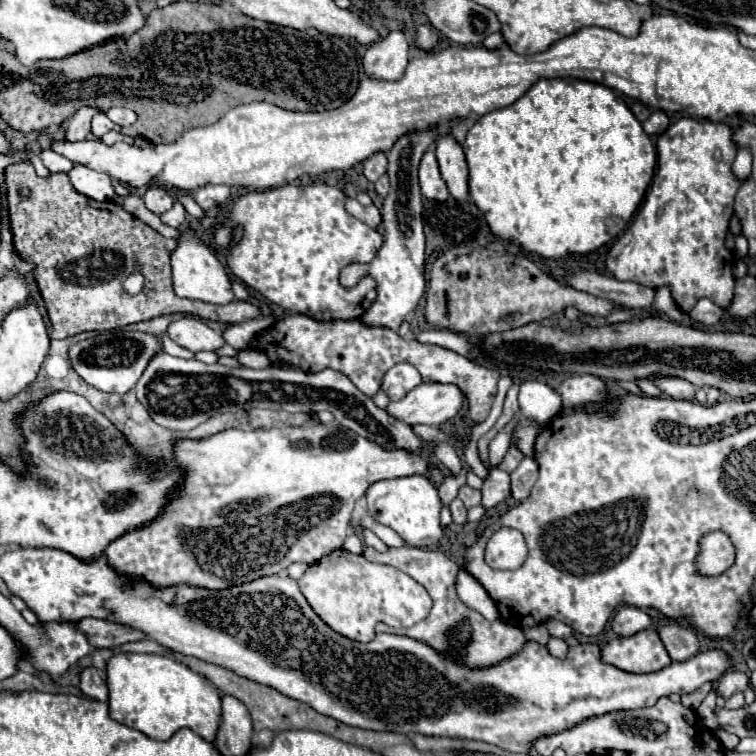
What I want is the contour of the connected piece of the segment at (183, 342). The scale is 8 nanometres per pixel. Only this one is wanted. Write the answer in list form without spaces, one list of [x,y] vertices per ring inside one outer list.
[[[183,316],[169,324],[167,334],[171,340],[175,340],[179,346],[199,352],[199,350],[217,350],[225,344],[223,336],[211,330],[207,324],[203,324],[199,318]]]

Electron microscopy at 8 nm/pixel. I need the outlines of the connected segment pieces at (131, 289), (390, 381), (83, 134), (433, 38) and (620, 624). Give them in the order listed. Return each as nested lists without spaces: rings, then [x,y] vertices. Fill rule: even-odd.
[[[141,272],[131,274],[131,276],[123,282],[123,288],[125,288],[129,294],[139,294],[139,292],[143,290],[143,274],[141,274]]]
[[[397,364],[393,368],[389,368],[383,376],[383,384],[381,390],[389,396],[389,400],[397,402],[401,400],[409,390],[413,390],[415,386],[419,386],[421,374],[411,366],[411,364]]]
[[[81,108],[73,114],[73,118],[69,120],[67,132],[65,132],[65,140],[69,142],[81,142],[87,138],[89,128],[91,128],[91,118],[99,112],[99,108]]]
[[[427,24],[427,26],[421,26],[421,28],[419,28],[417,40],[415,40],[415,44],[417,44],[419,50],[429,52],[429,50],[433,50],[439,42],[441,42],[441,38],[439,38],[439,34],[437,34],[437,30],[435,30],[433,26]]]
[[[621,606],[611,620],[611,628],[619,636],[633,636],[635,632],[651,626],[653,626],[651,616],[635,606]]]

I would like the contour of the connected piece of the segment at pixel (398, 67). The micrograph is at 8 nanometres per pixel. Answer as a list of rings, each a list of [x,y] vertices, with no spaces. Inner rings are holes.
[[[393,30],[385,38],[373,42],[363,56],[365,74],[381,80],[399,80],[407,68],[407,62],[409,44],[401,30]]]

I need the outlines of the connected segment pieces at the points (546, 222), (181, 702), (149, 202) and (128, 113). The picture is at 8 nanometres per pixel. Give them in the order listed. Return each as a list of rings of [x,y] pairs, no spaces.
[[[543,78],[543,80],[535,82],[511,106],[499,108],[499,110],[493,110],[489,114],[481,116],[469,128],[463,148],[465,148],[465,156],[467,156],[467,164],[469,164],[469,196],[475,202],[475,206],[483,212],[491,232],[499,238],[511,240],[513,244],[517,244],[519,248],[523,248],[527,252],[535,252],[535,254],[539,254],[543,258],[551,258],[551,260],[557,260],[565,254],[587,254],[587,252],[593,252],[593,250],[609,244],[611,240],[615,240],[627,228],[635,210],[639,208],[639,204],[645,196],[645,190],[653,178],[655,160],[657,160],[657,150],[655,150],[651,138],[645,134],[645,130],[641,128],[639,120],[633,116],[633,112],[625,104],[625,100],[607,86],[593,84],[587,80],[577,80],[577,78],[551,78],[551,80]]]
[[[115,654],[107,662],[109,714],[113,720],[143,732],[153,740],[169,740],[179,728],[189,728],[207,742],[215,740],[221,720],[221,696],[197,672],[169,656]]]
[[[159,186],[147,188],[143,200],[145,200],[147,210],[151,210],[151,212],[157,214],[157,216],[163,214],[163,212],[167,212],[167,210],[171,210],[171,206],[173,206],[171,194],[169,194],[165,188],[159,188]]]
[[[109,108],[107,116],[109,116],[109,120],[113,120],[119,126],[131,126],[137,120],[137,114],[129,108]]]

